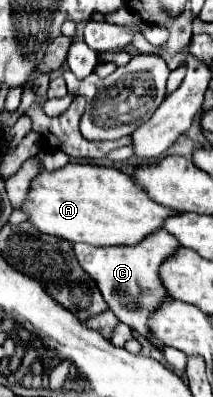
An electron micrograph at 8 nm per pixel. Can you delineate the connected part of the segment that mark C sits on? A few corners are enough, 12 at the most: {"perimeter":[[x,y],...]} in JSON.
{"perimeter":[[159,229],[135,245],[73,253],[121,323],[147,331],[167,297],[159,263],[179,241]]}

